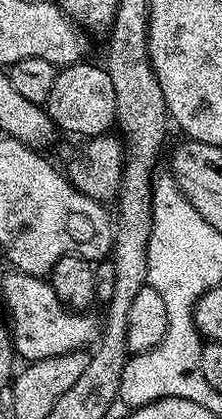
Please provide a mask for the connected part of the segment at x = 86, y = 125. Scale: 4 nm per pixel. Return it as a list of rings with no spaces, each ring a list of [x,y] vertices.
[[[82,60],[63,66],[55,76],[55,85],[51,88],[51,96],[43,103],[43,109],[49,115],[58,131],[66,130],[69,134],[78,134],[78,139],[88,140],[99,134],[108,134],[114,129],[117,120],[115,108],[115,87],[111,84],[111,76],[104,65],[97,66],[90,60]]]

